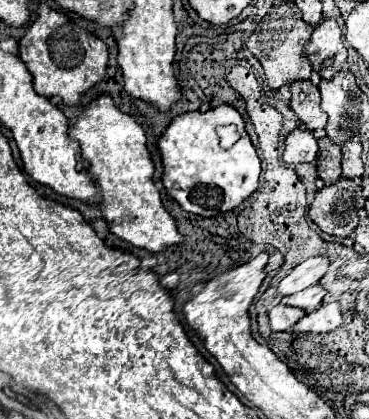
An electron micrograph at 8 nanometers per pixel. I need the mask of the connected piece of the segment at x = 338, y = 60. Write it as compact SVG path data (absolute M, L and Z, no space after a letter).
M326 18L314 28L304 54L310 56L314 70L318 70L322 78L332 78L338 70L342 70L348 52L334 18Z

